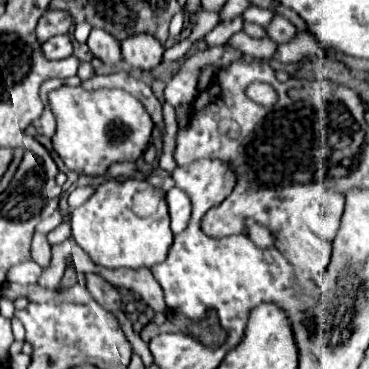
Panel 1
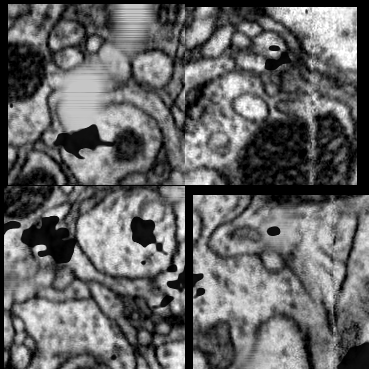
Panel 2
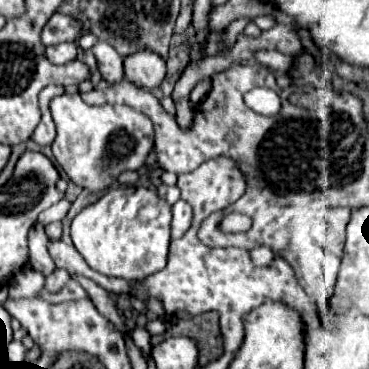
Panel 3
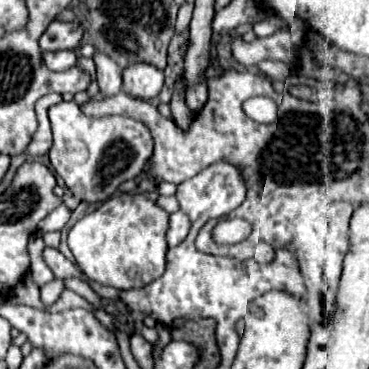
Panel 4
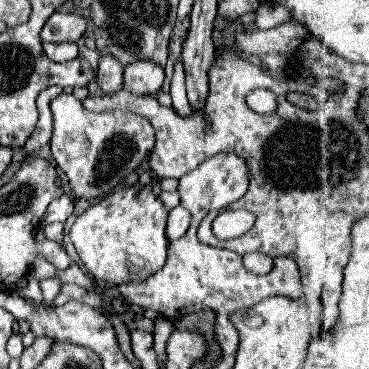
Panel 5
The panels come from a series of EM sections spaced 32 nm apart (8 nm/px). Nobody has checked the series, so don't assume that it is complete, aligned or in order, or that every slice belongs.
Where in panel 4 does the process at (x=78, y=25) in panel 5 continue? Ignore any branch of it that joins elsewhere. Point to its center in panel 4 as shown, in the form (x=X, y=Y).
(x=59, y=36)

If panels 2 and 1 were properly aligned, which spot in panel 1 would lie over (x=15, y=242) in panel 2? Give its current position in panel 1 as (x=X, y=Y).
(x=15, y=248)

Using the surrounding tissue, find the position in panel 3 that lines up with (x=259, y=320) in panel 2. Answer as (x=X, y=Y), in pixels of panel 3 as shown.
(x=251, y=310)

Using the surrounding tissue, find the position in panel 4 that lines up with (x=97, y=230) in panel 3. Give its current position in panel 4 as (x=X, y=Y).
(x=95, y=238)

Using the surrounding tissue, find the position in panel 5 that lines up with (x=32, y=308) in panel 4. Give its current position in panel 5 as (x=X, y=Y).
(x=34, y=300)

